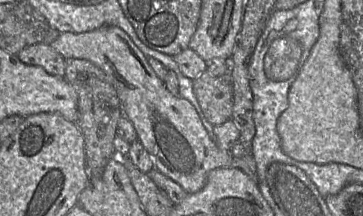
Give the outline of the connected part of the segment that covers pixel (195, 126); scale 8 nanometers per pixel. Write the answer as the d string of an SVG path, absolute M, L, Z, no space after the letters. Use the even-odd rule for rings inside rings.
M105 26L90 32L63 32L50 44L67 59L85 59L98 66L113 85L124 115L132 122L137 139L149 153L154 169L178 183L188 194L199 192L207 174L217 168L233 167L230 152L217 147L202 124L194 106L173 96L126 32Z

